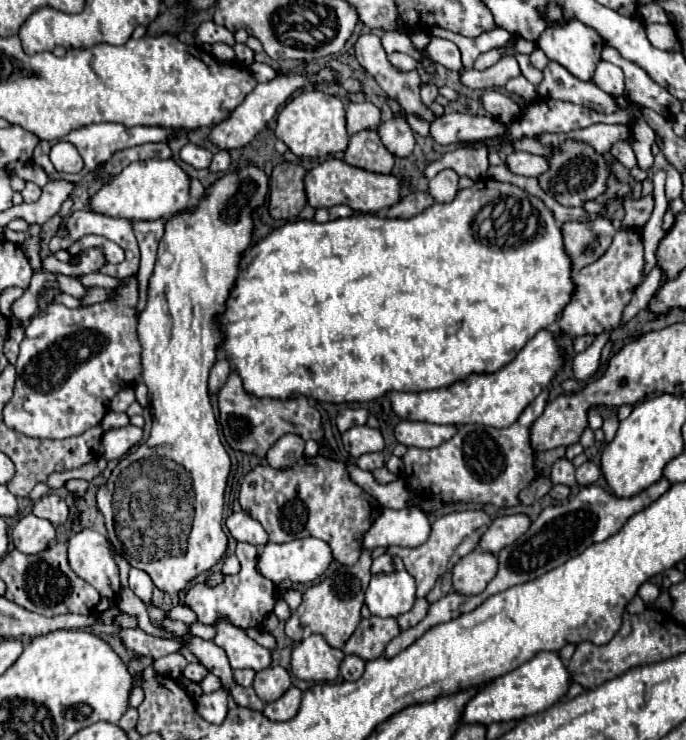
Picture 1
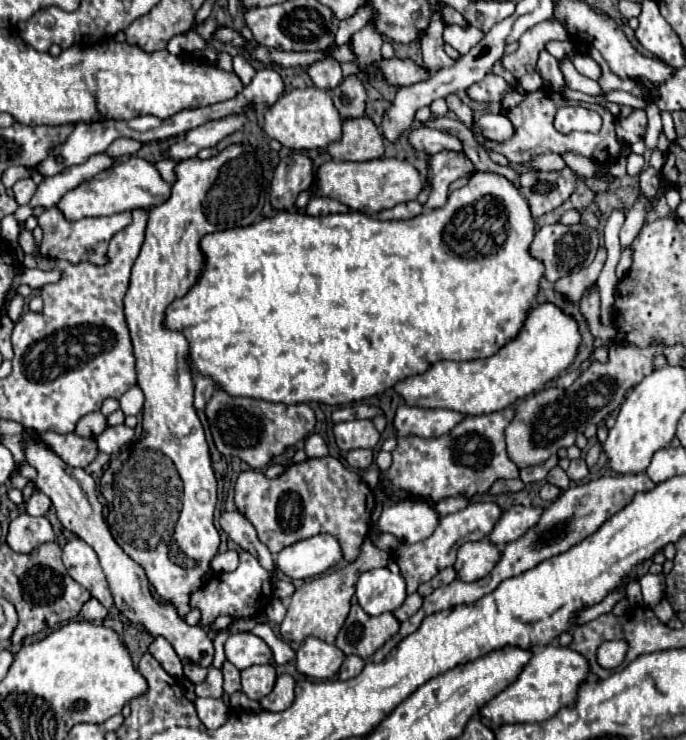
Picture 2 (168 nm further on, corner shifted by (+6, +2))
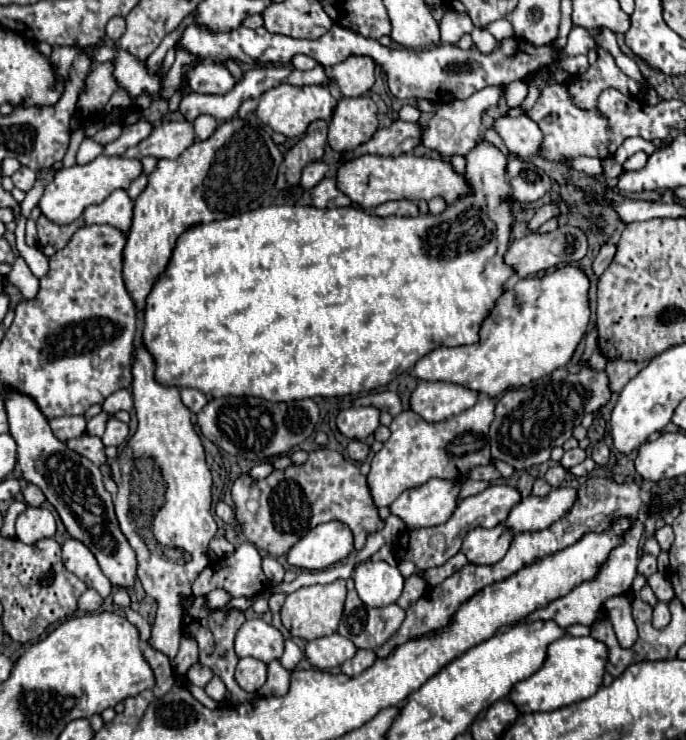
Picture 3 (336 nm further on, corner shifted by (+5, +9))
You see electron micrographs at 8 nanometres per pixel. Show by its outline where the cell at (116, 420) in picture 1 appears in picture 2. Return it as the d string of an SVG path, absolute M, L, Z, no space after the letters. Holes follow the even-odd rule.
M92 412L88 416L84 416L78 424L76 424L76 434L84 436L84 438L96 438L106 430L108 422L106 416L102 412Z

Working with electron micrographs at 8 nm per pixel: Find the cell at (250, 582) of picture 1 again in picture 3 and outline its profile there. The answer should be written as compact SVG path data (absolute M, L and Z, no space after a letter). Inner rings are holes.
M243 543L235 549L233 555L209 563L193 583L193 595L207 595L213 589L225 589L231 597L255 597L269 587L267 577L261 569L261 555L253 543Z

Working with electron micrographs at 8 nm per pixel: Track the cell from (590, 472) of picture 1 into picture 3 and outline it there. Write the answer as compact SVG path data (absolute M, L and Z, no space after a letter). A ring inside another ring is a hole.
M581 447L569 449L569 451L565 451L565 455L563 455L563 459L561 459L561 465L563 465L565 469L571 469L573 465L581 463L585 457L587 457L587 455L585 455L585 451L583 451Z

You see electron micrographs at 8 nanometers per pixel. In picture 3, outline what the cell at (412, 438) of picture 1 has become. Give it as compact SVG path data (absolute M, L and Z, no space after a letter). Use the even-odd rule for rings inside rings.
M421 381L411 395L411 409L425 421L445 421L473 407L479 393L457 383Z

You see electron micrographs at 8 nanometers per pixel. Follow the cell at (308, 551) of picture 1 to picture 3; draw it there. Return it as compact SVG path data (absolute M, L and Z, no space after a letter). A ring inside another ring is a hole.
M341 521L321 523L311 529L287 553L287 561L295 567L317 571L339 563L353 551L353 533Z

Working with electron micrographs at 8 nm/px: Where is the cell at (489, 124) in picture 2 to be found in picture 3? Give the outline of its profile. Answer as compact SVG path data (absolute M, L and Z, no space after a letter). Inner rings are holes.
M527 115L497 119L497 133L503 137L507 149L519 157L537 157L543 147L543 133L539 125Z

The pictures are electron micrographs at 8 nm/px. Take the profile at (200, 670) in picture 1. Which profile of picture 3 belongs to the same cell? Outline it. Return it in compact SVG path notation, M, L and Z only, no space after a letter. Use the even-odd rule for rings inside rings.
M195 663L189 671L187 671L187 679L197 685L197 687L205 687L213 677L213 671L209 671L209 667L203 667L201 663Z

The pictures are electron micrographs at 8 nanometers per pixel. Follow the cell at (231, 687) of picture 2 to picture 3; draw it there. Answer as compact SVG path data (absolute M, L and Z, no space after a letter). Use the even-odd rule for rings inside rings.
M197 595L183 597L183 609L185 609L183 635L189 635L197 641L197 645L199 645L199 663L207 665L217 677L221 677L221 681L227 685L227 691L231 695L231 703L237 706L241 703L251 703L253 699L257 699L255 693L251 695L247 691L241 691L241 687L237 685L237 681L233 677L235 665L239 661L239 657L235 655L235 649L233 649L233 641L235 641L235 635L237 635L239 627L245 623L245 613L239 611L239 609L229 609L229 611L211 609L207 605L207 599L197 597Z

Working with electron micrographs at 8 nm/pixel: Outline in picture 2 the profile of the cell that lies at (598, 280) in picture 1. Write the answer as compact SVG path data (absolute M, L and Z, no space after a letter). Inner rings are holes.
M602 246L590 266L554 282L556 294L562 294L562 298L570 304L578 304L582 300L582 296L588 294L596 286L596 280L604 268L604 262L606 262L606 248Z

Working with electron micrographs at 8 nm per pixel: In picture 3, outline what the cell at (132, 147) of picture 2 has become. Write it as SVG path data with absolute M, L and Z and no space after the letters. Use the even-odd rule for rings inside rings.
M113 123L113 125L107 125L107 127L99 129L91 139L93 139L95 143L99 143L99 145L107 145L107 143L111 143L113 139L117 139L117 135L121 135L121 125Z

